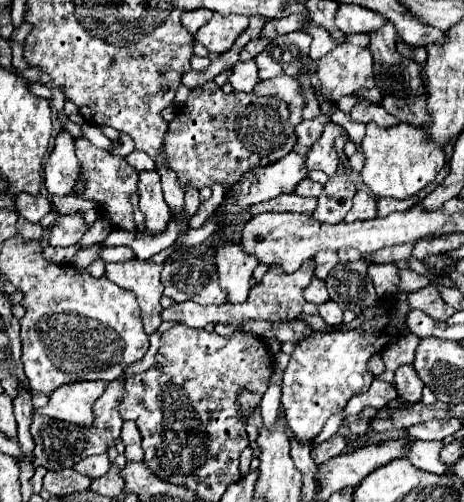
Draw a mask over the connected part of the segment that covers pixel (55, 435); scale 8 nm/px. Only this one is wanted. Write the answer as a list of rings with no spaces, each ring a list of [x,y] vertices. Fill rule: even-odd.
[[[114,381],[106,387],[104,395],[98,399],[96,409],[112,409],[112,421],[110,421],[110,413],[100,413],[96,411],[96,421],[86,429],[86,427],[74,427],[72,423],[58,423],[56,419],[46,419],[44,415],[34,415],[30,433],[32,439],[36,443],[34,449],[34,457],[36,457],[36,465],[44,467],[48,471],[60,471],[60,469],[68,469],[74,467],[78,461],[90,457],[90,455],[100,455],[106,453],[106,447],[116,445],[116,441],[120,439],[120,427],[122,427],[122,419],[118,415],[118,399],[122,399],[122,381]]]

